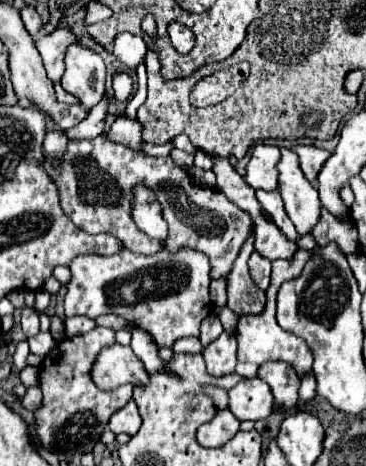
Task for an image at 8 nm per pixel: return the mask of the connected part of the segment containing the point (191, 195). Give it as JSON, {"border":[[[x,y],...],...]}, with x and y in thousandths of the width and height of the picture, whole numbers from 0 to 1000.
{"border":[[[287,290],[189,303],[178,333],[172,367],[156,371],[128,350],[128,371],[139,371],[139,380],[156,388],[167,440],[183,466],[238,500],[303,500],[325,509],[363,543],[380,543],[380,500],[358,474],[363,393],[396,393],[423,414],[462,483],[456,517],[402,530],[396,547],[434,543],[440,534],[467,543],[484,543],[489,534],[533,534],[571,552],[577,599],[598,599],[631,582],[664,521],[697,491],[697,479],[675,453],[631,436],[598,406],[533,397],[516,371],[484,358],[467,337],[402,337],[298,303]]]}

